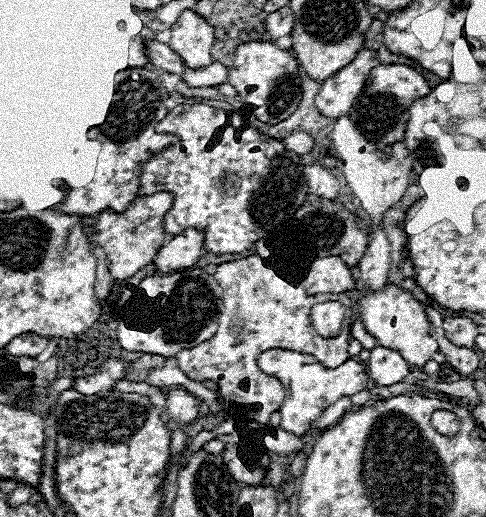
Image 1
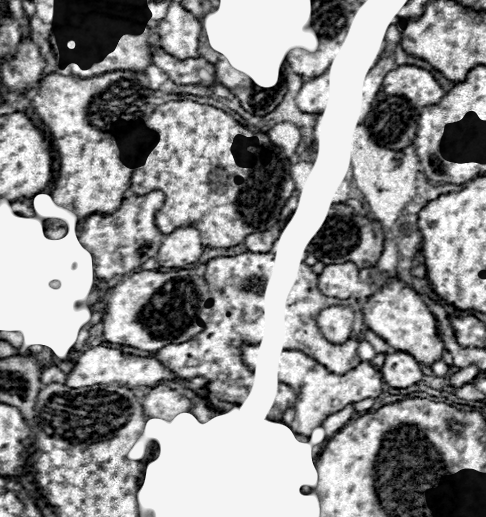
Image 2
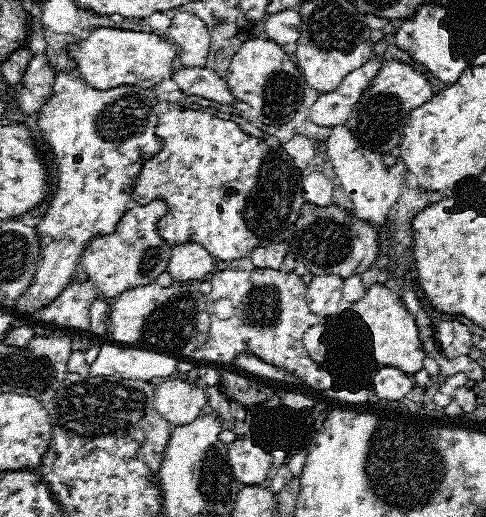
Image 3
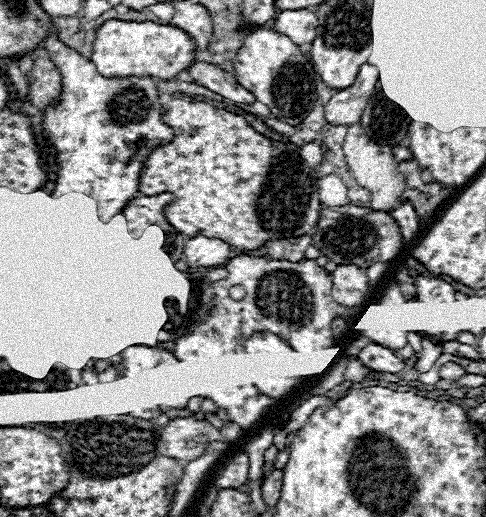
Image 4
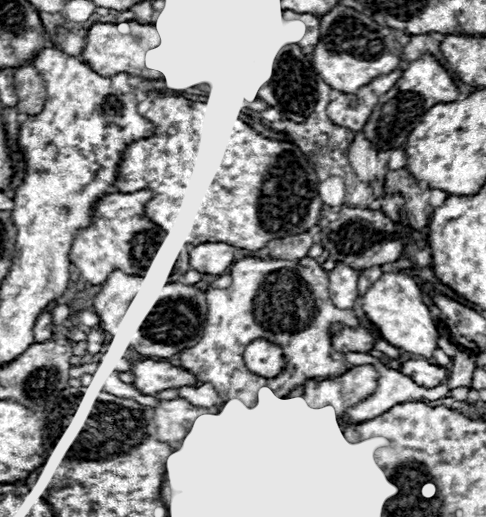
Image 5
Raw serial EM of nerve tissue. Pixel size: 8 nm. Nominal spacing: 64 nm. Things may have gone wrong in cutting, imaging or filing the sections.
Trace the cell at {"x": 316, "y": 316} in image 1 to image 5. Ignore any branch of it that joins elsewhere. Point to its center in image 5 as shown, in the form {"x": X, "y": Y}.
{"x": 361, "y": 339}

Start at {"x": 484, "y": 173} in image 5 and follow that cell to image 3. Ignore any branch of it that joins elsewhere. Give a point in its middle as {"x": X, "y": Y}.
{"x": 482, "y": 119}

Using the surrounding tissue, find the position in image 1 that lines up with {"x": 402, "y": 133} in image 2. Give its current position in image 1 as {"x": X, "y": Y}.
{"x": 391, "y": 129}

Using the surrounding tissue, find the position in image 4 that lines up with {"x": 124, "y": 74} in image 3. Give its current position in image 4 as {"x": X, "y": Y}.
{"x": 129, "y": 62}

